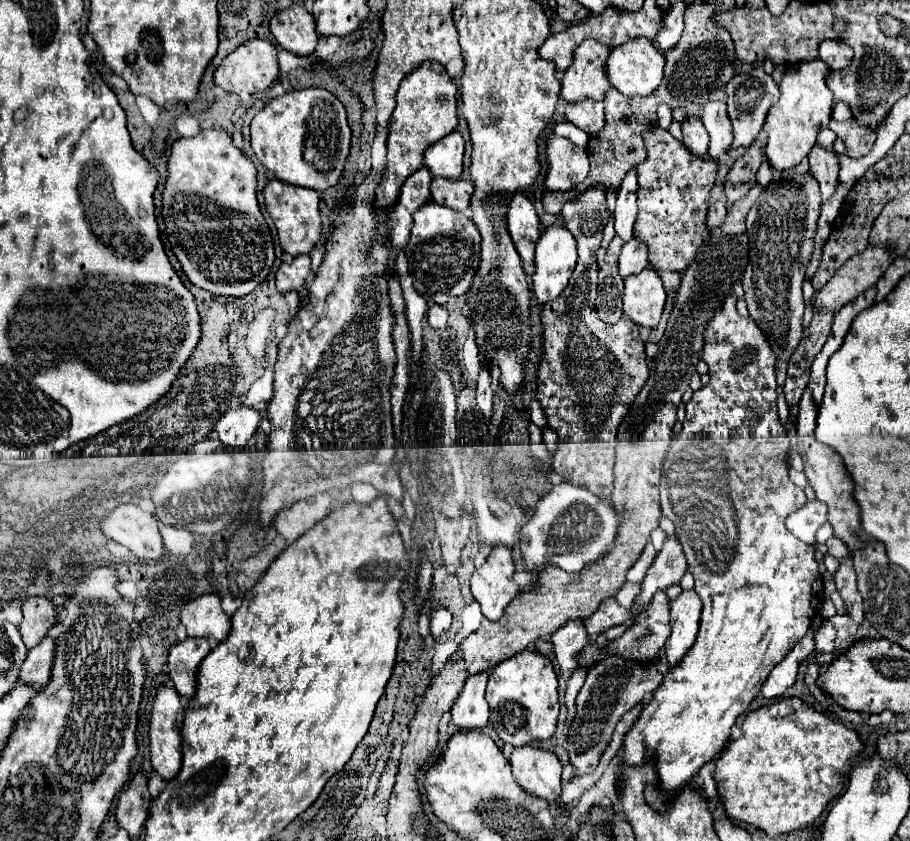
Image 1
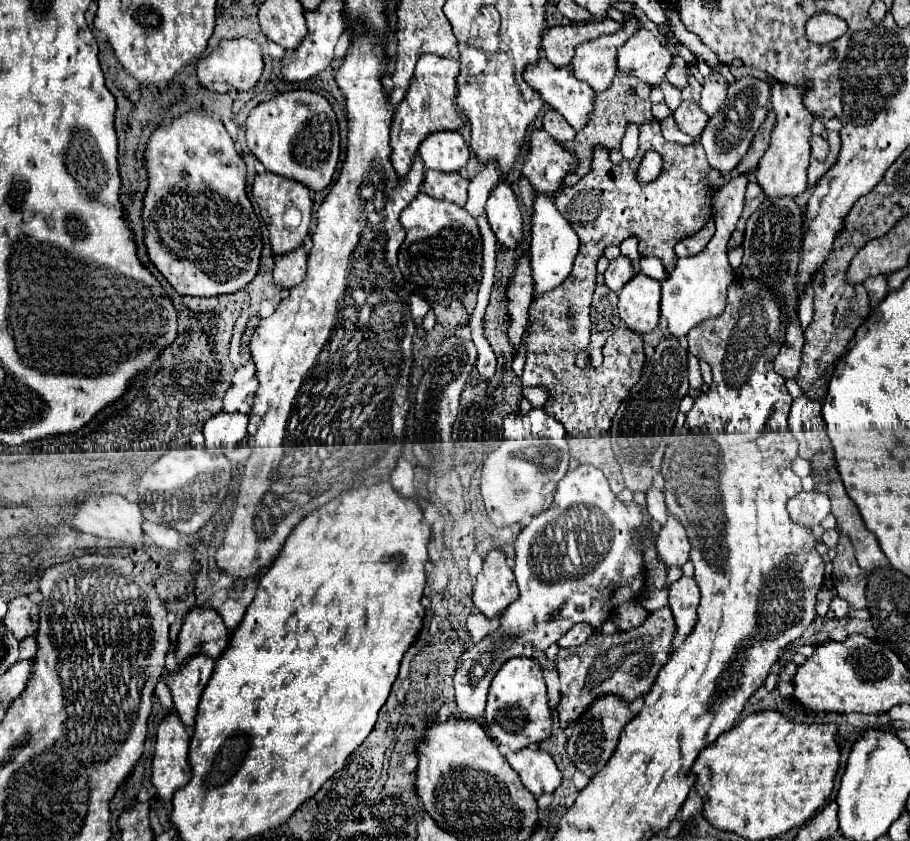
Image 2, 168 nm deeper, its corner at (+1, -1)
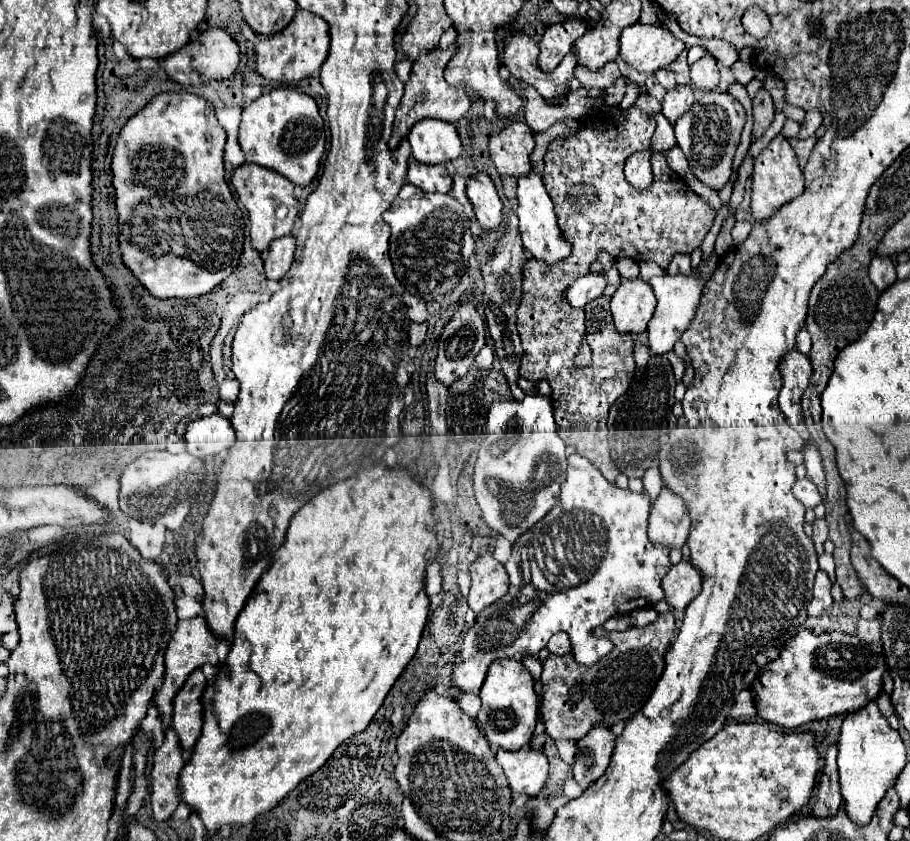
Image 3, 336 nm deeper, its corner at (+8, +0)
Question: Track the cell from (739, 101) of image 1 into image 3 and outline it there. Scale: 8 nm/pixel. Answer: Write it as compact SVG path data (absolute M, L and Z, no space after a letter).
M707 92L675 122L675 138L687 156L693 174L713 190L721 190L731 176L731 162L747 120L745 108L729 92Z

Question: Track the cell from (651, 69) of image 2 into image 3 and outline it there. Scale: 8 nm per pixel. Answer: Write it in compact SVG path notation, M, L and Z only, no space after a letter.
M641 22L623 30L619 46L619 56L623 62L649 76L655 70L669 66L685 48L685 44L671 32L655 26L645 26Z

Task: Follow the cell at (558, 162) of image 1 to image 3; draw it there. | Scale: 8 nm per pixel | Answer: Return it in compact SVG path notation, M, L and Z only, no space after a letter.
M513 122L501 134L491 136L489 154L501 176L509 174L515 178L527 176L531 172L531 152L535 148L533 130L527 122Z

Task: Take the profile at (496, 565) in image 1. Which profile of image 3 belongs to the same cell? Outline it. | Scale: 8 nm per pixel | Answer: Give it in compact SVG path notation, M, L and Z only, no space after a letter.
M491 552L479 556L469 566L469 574L471 574L473 582L471 582L467 602L475 614L483 612L487 606L501 600L509 590L505 566L499 564Z

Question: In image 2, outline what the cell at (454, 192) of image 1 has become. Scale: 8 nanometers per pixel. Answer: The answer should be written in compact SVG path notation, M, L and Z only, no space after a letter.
M426 171L422 191L436 199L446 199L456 205L464 205L468 199L468 179L460 173L442 173Z

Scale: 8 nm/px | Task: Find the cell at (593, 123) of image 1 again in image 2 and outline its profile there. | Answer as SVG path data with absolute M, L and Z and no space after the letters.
M540 57L534 65L528 65L524 69L524 81L532 87L532 89L538 89L538 93L542 95L542 99L552 107L556 109L558 113L562 113L566 117L566 121L578 131L582 129L582 125L586 125L588 121L588 113L592 109L592 99L594 99L594 91L590 89L588 83L584 81L578 81L574 77L574 71L572 67L554 67L546 57Z

